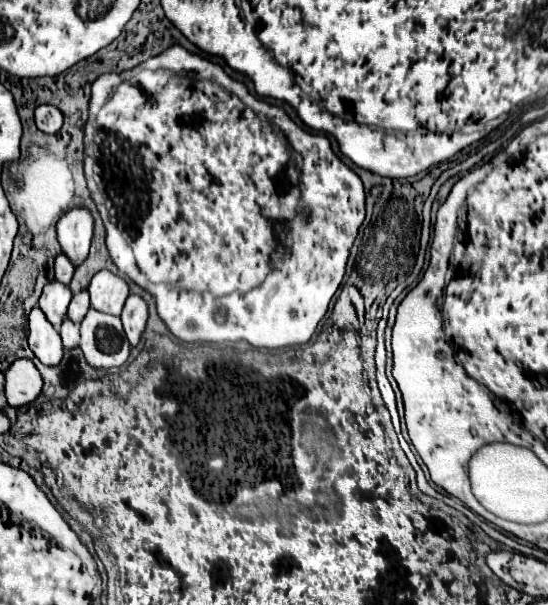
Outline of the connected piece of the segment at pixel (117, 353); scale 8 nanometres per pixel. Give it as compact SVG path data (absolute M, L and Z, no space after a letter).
M89 309L81 323L81 343L87 365L93 369L115 369L125 365L129 357L129 343L123 333L119 317Z

